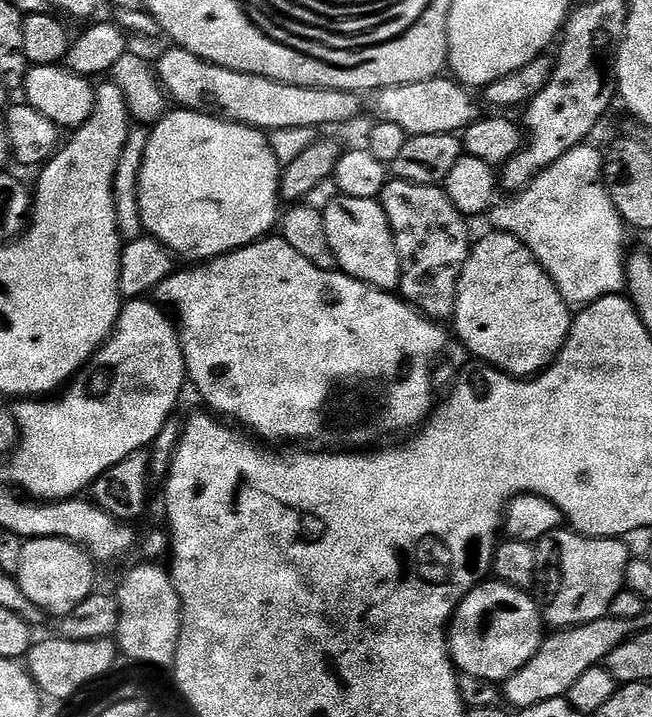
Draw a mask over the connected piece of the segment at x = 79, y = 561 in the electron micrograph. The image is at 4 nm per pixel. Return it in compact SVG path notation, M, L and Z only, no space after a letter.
M32 538L23 545L14 579L35 608L59 618L82 602L82 598L92 595L97 587L96 572L92 567L92 557L79 544L59 538Z

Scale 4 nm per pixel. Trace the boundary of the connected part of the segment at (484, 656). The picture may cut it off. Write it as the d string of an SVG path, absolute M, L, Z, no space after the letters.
M484 582L473 588L457 604L450 621L448 650L452 653L452 663L463 675L476 676L482 682L488 682L488 680L503 682L509 676L513 676L540 649L542 643L542 635L540 636L542 617L539 603L525 589L515 588L510 584L501 582L488 583Z

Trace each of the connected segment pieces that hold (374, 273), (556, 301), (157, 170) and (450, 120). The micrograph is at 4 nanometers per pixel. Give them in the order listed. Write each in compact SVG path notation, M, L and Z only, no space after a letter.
M336 194L328 205L323 205L322 211L335 267L372 288L399 289L400 255L392 237L392 227L384 213L384 205L379 199Z
M495 231L471 245L458 278L454 325L477 361L527 378L543 372L556 359L574 316L527 244L513 232Z
M183 106L177 107L175 109L177 112L172 112L172 110L165 111L164 117L157 120L154 127L149 131L148 134L148 145L146 146L146 154L144 155L144 161L142 162L142 170L140 171L140 222L143 231L149 236L153 236L154 239L160 240L166 245L167 248L171 250L177 257L185 256L188 262L203 262L205 260L212 260L216 256L223 256L226 252L233 252L236 248L241 248L247 244L252 244L255 240L263 240L265 236L269 235L273 231L272 228L277 227L278 224L278 212L276 216L276 207L282 204L280 199L280 174L282 171L281 161L276 161L276 152L272 149L272 144L267 140L265 133L259 128L252 128L249 124L241 124L239 120L229 120L220 114L213 114L208 110L193 110L191 108L185 108Z
M441 74L434 79L383 87L376 102L378 116L402 126L404 132L411 136L462 132L480 118L482 110L479 110L472 96L474 94L465 85L453 77L446 77Z

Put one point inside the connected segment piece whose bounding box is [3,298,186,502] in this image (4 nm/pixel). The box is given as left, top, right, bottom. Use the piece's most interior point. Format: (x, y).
(114, 406)

